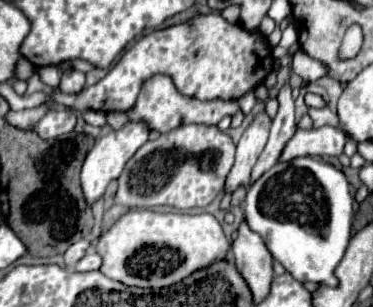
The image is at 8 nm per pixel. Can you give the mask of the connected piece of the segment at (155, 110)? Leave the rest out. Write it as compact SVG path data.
M153 75L147 79L141 87L141 93L135 101L135 107L127 111L127 117L133 121L147 121L151 129L157 129L161 133L167 133L179 125L189 125L189 123L205 123L213 125L219 123L225 115L233 115L239 109L237 103L225 103L223 99L211 99L211 101L199 101L195 97L187 97L175 89L175 83L169 75Z

